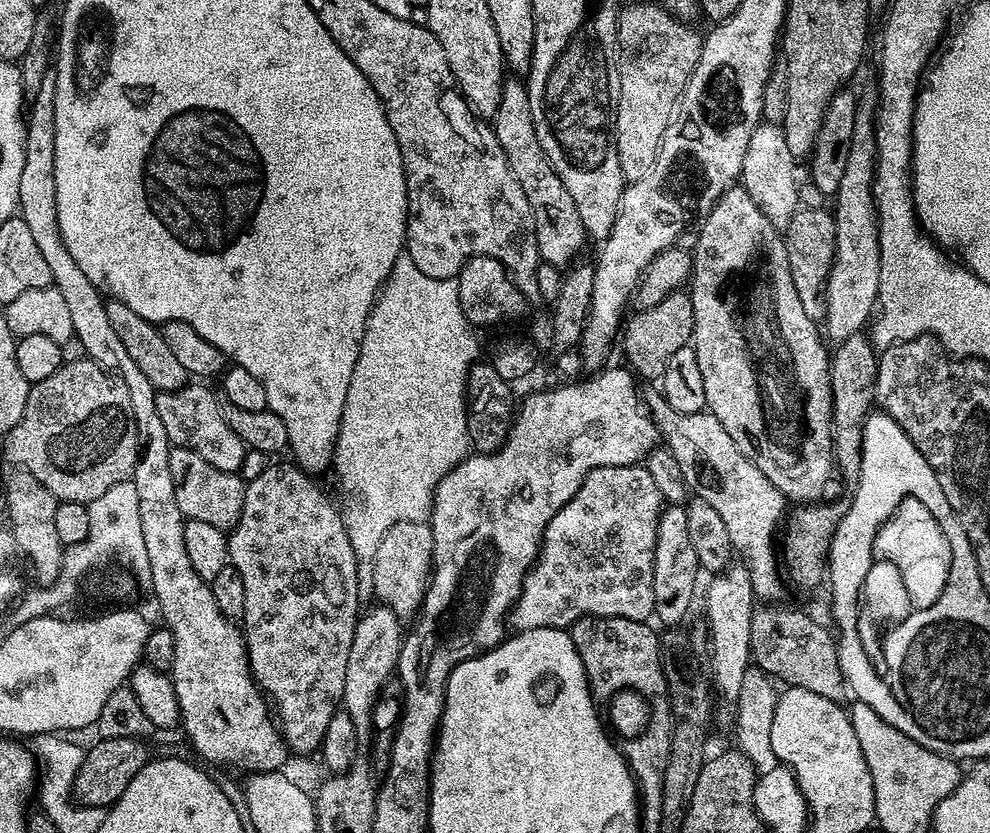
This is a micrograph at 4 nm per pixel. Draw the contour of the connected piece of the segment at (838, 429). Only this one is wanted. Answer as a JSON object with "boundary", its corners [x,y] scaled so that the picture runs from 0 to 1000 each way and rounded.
{"boundary":[[[865,400],[845,414],[840,444],[840,528],[851,580],[848,607],[841,607],[838,601],[828,603],[828,612],[826,612],[826,603],[822,603],[822,612],[814,607],[814,615],[806,613],[806,617],[798,615],[792,631],[794,639],[792,658],[790,653],[790,670],[791,673],[792,670],[794,672],[801,699],[812,706],[822,706],[833,695],[836,663],[840,658],[841,643],[851,622],[858,616],[865,597],[867,577],[870,573],[871,521],[883,490],[887,442],[888,429],[884,417],[872,400]]]}

